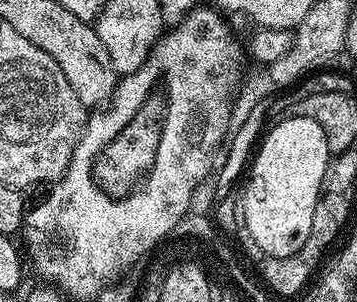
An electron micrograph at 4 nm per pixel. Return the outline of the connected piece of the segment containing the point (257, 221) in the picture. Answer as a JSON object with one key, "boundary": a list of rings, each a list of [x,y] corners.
{"boundary":[[[285,119],[270,125],[260,139],[247,174],[249,183],[243,188],[243,207],[251,237],[267,256],[289,257],[307,242],[330,157],[324,128],[313,119]]]}

